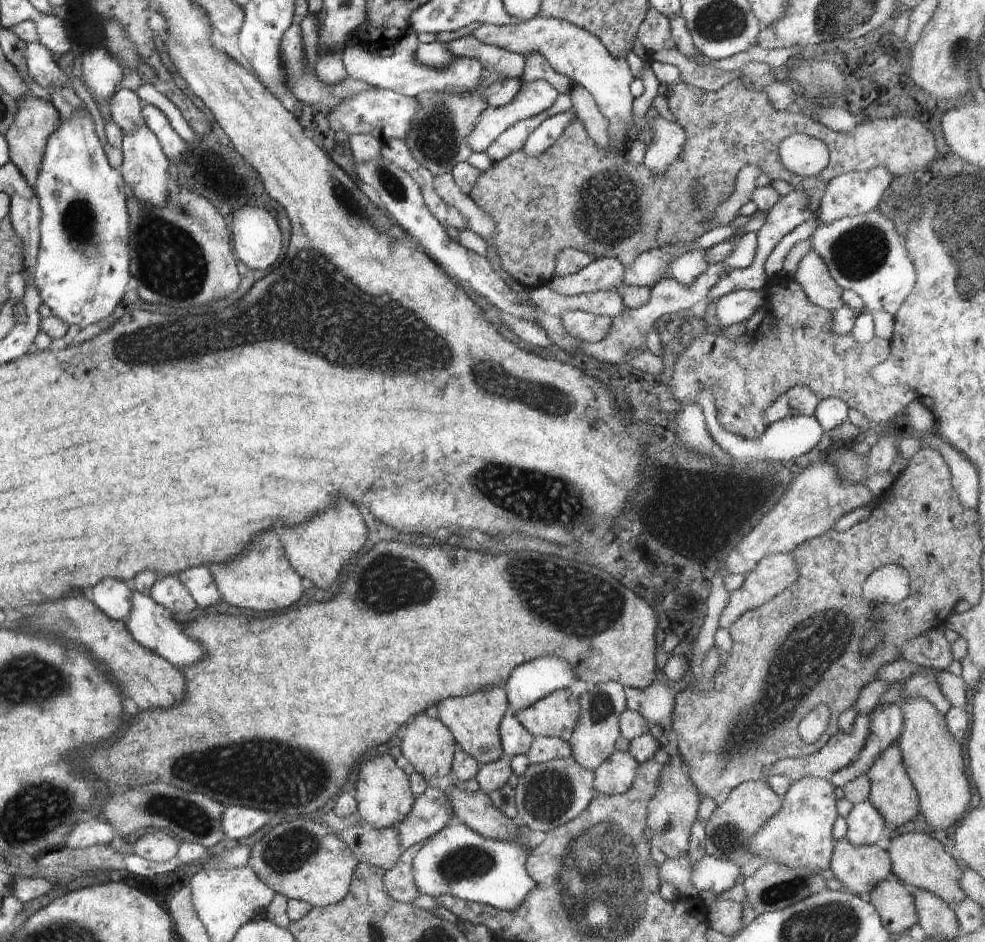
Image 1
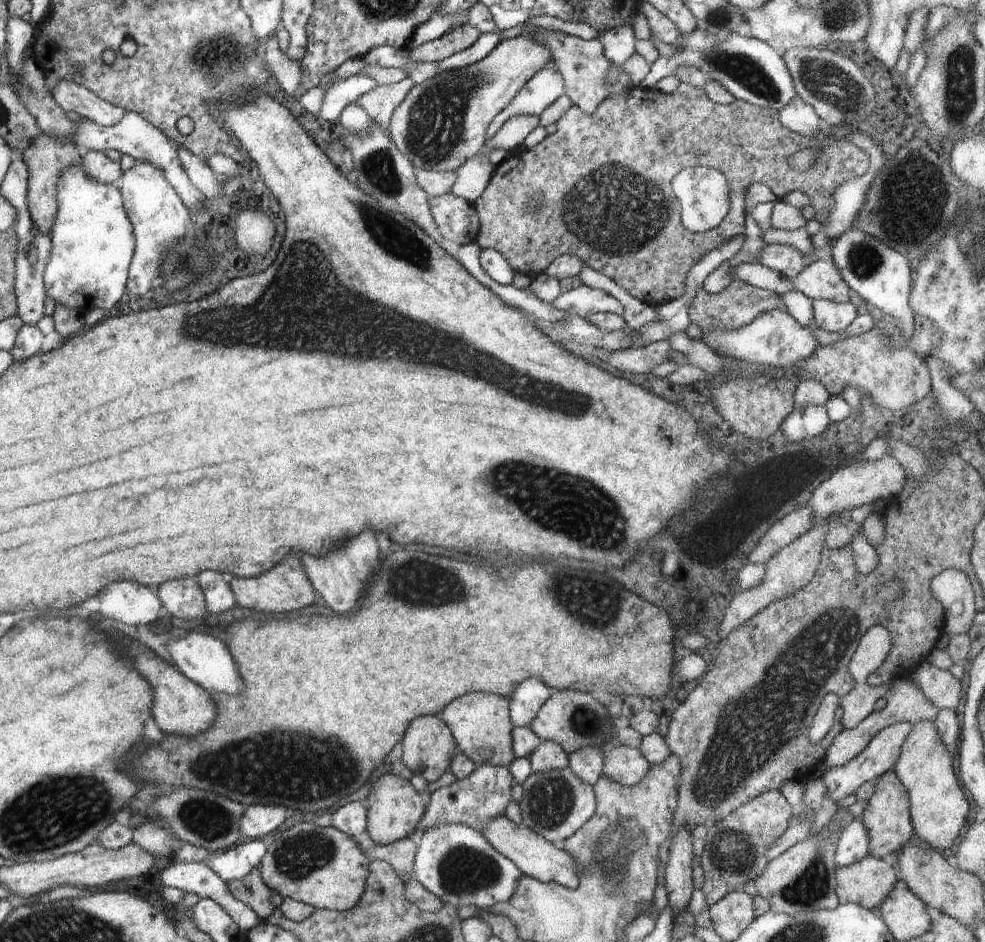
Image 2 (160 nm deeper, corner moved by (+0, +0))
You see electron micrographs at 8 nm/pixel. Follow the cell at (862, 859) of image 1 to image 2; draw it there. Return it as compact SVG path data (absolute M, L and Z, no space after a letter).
M869 855L847 867L834 868L839 902L856 903L871 911L878 911L900 879L892 865Z

